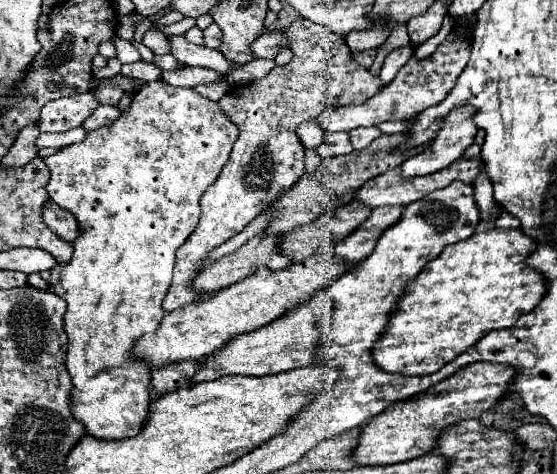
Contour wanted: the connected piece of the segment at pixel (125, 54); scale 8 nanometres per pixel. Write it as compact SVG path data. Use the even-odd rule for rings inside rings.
M114 35L112 43L116 47L116 57L118 57L120 63L136 63L136 61L140 61L140 53L132 47L130 41L126 41L126 39L120 41L120 37Z

